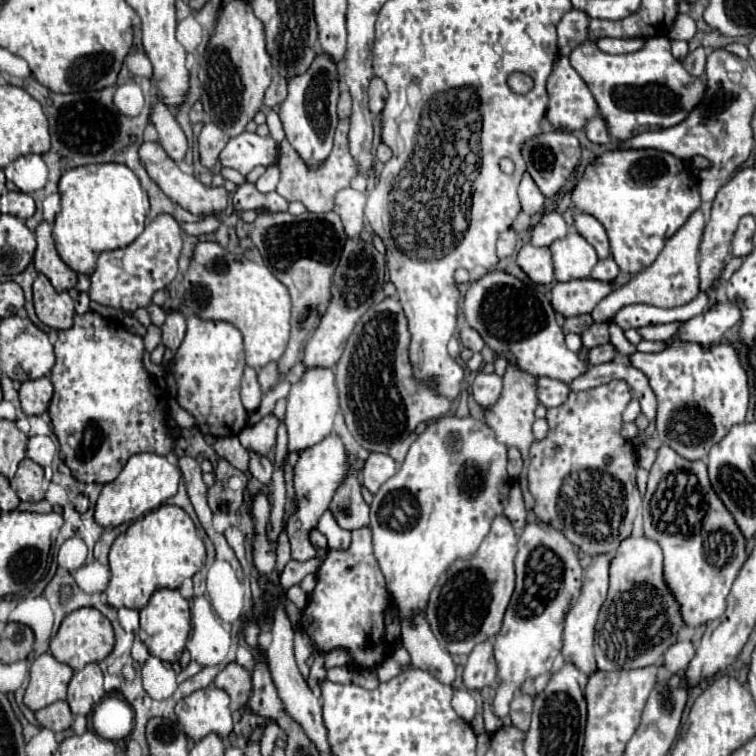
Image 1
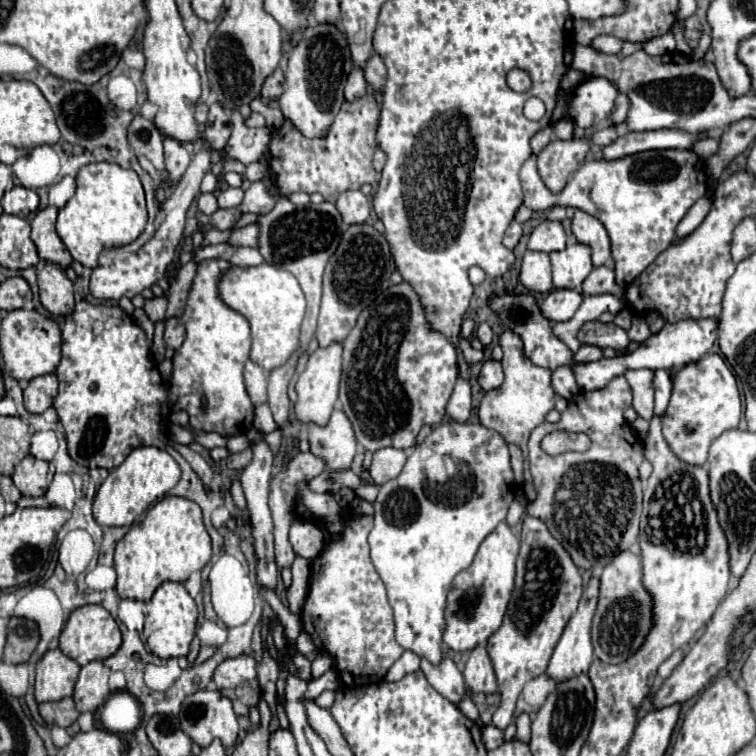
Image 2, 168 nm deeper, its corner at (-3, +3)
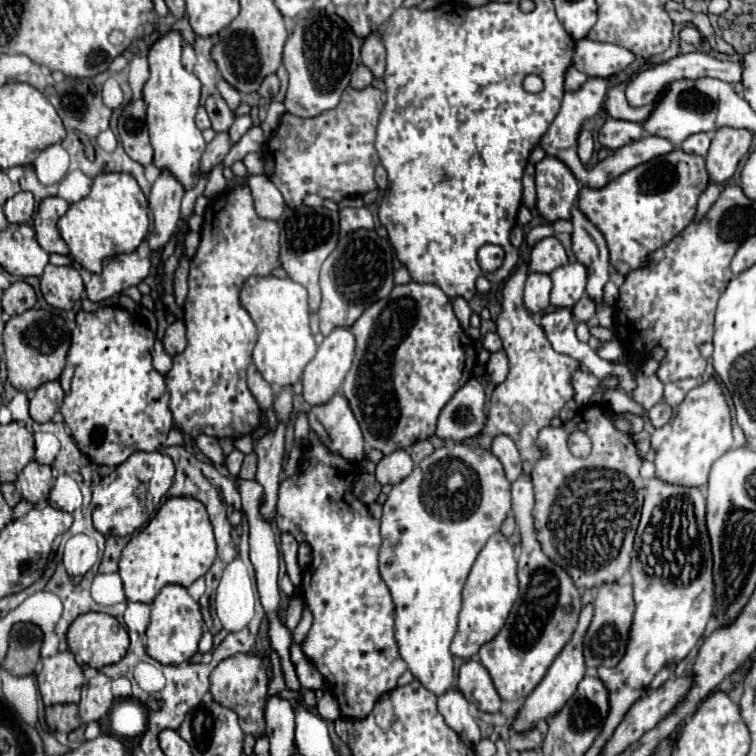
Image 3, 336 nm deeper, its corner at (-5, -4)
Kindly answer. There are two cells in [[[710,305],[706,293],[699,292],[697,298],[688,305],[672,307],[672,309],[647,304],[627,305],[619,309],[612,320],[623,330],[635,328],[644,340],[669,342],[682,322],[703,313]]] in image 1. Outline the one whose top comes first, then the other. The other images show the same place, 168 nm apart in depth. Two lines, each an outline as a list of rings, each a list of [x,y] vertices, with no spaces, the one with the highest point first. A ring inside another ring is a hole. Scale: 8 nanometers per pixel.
[[[699,292],[697,298],[682,307],[665,309],[647,304],[631,304],[622,307],[613,316],[613,322],[621,329],[646,327],[649,325],[663,325],[668,323],[685,322],[699,313],[703,313],[710,307],[709,297],[706,293]]]
[[[682,322],[668,323],[663,325],[649,325],[646,327],[639,327],[636,330],[639,335],[642,335],[642,339],[651,342],[669,342],[672,340],[673,335]]]

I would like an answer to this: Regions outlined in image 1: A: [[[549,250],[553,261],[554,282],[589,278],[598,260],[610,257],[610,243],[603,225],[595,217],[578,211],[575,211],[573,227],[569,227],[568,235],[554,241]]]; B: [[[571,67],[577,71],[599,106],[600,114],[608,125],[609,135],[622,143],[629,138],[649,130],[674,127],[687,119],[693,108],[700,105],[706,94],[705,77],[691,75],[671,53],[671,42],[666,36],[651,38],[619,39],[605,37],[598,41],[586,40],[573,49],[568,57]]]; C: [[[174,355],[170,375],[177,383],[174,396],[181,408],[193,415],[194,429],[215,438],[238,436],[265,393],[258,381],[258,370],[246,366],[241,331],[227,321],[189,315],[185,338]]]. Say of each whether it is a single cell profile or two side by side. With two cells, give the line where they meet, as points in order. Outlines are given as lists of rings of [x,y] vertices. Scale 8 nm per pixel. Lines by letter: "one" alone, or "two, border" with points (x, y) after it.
A: two, border (573, 226), (593, 247), (598, 259)
B: two, border (646, 40), (644, 45), (638, 50), (613, 54), (601, 50), (595, 44), (596, 42)
C: two, border (245, 365), (239, 383), (239, 398), (242, 406), (249, 412)

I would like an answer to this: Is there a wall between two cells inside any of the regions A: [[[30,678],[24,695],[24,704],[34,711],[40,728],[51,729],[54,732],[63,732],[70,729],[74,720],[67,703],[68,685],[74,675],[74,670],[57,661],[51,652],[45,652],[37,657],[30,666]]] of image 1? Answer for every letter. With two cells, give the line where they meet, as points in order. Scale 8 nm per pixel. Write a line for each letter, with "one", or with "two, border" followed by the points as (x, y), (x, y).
A: two, border (65, 700), (57, 700), (39, 708), (35, 712)

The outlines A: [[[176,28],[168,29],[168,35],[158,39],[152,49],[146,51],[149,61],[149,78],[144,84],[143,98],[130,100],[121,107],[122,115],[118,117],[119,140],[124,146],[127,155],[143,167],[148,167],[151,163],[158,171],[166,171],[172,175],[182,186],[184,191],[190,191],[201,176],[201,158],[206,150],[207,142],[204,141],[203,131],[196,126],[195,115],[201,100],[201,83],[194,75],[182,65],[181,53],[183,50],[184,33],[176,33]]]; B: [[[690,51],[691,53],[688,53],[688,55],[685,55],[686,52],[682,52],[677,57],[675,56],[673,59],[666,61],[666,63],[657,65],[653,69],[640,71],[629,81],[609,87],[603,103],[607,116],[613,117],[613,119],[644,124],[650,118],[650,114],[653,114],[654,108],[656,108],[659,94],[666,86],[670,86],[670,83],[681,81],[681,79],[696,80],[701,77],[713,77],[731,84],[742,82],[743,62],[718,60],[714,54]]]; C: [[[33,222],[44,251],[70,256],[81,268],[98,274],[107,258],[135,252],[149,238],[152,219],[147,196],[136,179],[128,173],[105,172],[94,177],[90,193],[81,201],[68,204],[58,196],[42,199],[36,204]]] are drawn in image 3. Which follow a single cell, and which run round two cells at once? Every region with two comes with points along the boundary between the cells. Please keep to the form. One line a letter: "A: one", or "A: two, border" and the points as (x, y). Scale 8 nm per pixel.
A: two, border (143, 98), (146, 106), (145, 122), (149, 143), (153, 152), (153, 162)
B: two, border (628, 81), (624, 95), (629, 104), (637, 107), (656, 100)
C: two, border (69, 204), (67, 209), (57, 219), (56, 224), (59, 235), (68, 247), (69, 255)

